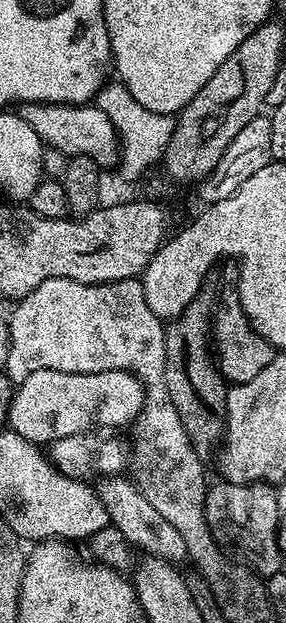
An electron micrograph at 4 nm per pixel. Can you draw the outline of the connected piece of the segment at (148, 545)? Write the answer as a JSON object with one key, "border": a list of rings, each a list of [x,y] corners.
{"border":[[[109,476],[99,483],[97,492],[108,511],[110,525],[130,542],[135,548],[142,548],[149,556],[180,563],[187,558],[187,549],[183,538],[174,526],[165,520],[159,512],[149,504],[136,483],[125,476]]]}

